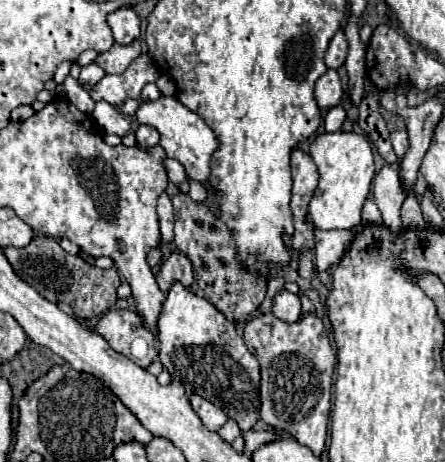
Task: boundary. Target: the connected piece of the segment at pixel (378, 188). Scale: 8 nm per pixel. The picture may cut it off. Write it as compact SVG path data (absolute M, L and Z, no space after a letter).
M385 165L373 179L373 201L383 213L385 227L389 227L393 233L405 231L401 225L401 217L399 217L403 199L405 199L405 193L399 185L395 167Z

